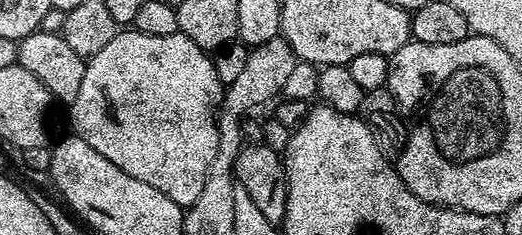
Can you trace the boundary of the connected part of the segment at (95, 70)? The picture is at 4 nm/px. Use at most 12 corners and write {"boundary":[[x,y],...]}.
{"boundary":[[181,34],[90,56],[74,134],[191,207],[225,85]]}

